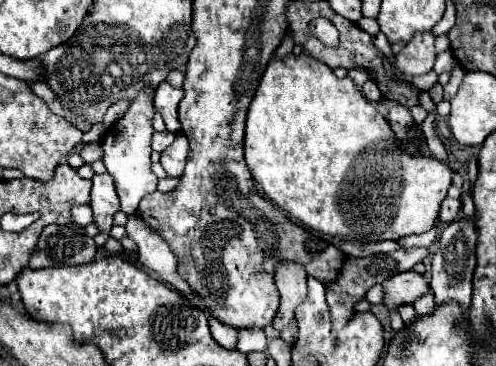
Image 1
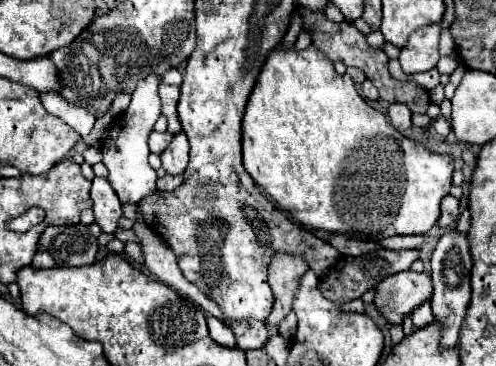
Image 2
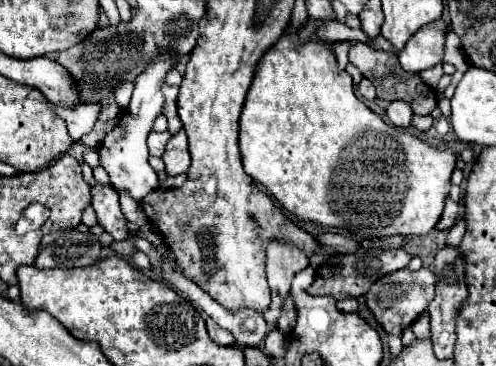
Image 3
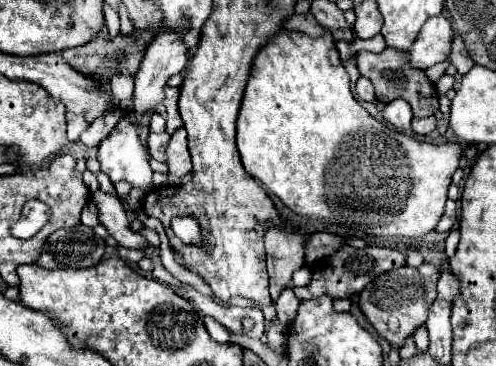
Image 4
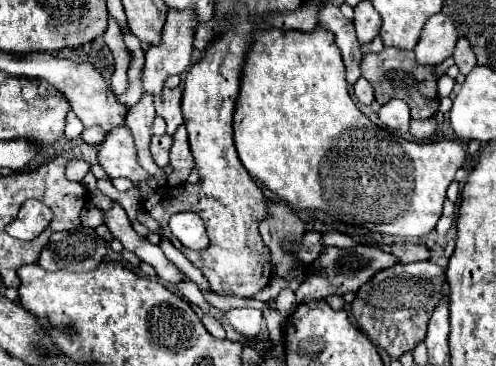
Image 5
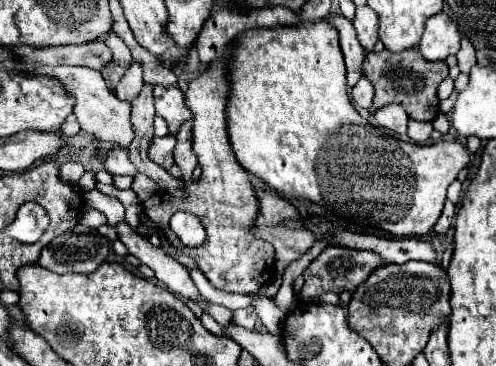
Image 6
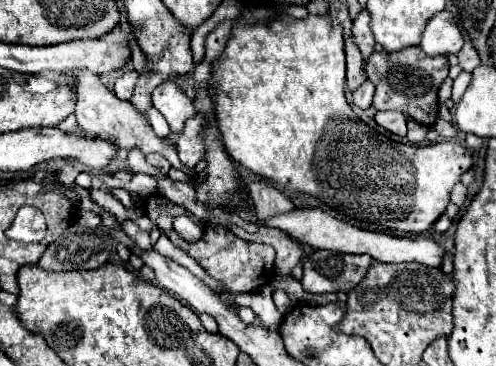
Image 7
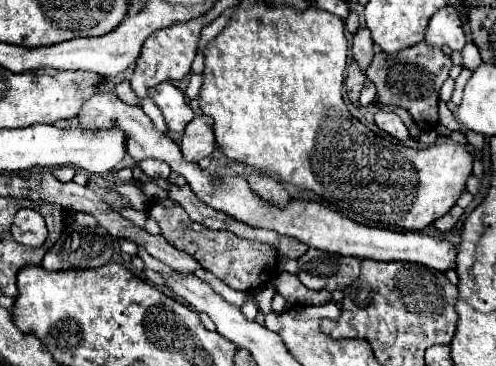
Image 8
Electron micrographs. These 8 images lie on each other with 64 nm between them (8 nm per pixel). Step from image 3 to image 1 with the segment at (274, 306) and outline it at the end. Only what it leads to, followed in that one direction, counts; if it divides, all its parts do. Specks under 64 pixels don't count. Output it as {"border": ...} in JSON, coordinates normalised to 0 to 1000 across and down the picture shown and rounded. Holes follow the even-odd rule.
{"border":[[[560,716],[552,770],[565,803],[565,842],[548,891],[569,902],[593,869],[597,836],[617,820],[617,738],[601,716]]]}

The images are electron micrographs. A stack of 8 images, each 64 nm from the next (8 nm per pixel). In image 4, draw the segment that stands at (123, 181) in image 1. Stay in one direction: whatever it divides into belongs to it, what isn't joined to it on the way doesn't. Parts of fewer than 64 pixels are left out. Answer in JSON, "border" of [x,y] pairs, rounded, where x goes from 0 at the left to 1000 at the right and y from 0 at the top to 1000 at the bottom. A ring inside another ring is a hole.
{"border":[[[327,82],[310,109],[306,120],[294,131],[294,148],[290,148],[290,164],[282,175],[282,191],[278,202],[270,208],[274,219],[274,240],[270,240],[270,306],[278,311],[294,311],[298,301],[306,301],[323,273],[331,273],[331,235],[335,235],[335,219],[351,202],[363,202],[367,191],[375,191],[379,180],[379,158],[383,158],[383,137],[379,126],[371,120],[367,98],[359,87],[347,87],[347,82]],[[242,322],[234,350],[202,388],[198,443],[226,497],[254,492],[278,519],[306,514],[306,459],[278,383],[278,350]]]}

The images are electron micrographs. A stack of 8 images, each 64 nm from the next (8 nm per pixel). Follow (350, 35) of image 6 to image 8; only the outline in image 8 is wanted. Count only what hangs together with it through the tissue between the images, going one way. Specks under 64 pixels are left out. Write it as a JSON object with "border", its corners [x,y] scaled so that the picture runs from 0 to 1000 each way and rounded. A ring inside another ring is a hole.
{"border":[[[706,164],[702,175],[702,202],[698,202],[698,224],[694,224],[694,240],[698,240],[698,257],[706,268],[706,279],[726,295],[726,279],[722,279],[722,262],[726,262],[726,246],[730,246],[730,230],[734,230],[738,208],[726,202],[726,191],[718,186],[718,169]]]}

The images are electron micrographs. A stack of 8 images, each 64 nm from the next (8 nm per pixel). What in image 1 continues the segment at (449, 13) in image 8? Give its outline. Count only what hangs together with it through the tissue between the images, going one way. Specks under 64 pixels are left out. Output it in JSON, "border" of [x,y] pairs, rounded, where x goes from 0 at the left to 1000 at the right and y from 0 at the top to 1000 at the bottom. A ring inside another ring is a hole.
{"border":[[[871,87],[835,93],[835,104],[798,153],[798,175],[806,197],[827,202],[827,208],[847,208],[847,202],[867,197],[879,164],[875,109],[879,98]]]}

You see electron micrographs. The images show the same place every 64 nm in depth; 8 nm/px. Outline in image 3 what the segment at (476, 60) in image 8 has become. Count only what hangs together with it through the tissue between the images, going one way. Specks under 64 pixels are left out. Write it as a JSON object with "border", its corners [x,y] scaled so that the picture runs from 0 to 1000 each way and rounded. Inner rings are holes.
{"border":[[[907,82],[903,98],[899,98],[899,142],[895,142],[895,169],[907,169],[919,191],[927,197],[940,197],[948,186],[948,169],[944,169],[935,142],[931,142],[931,126],[927,126],[927,104]]]}

